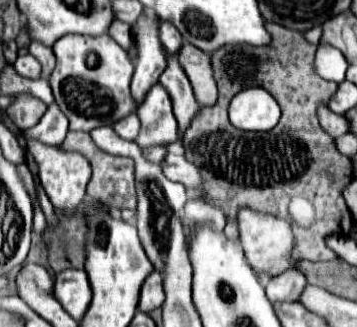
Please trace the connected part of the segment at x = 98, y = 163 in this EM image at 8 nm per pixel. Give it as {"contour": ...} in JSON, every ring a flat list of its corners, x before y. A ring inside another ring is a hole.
{"contour":[[68,132,66,140,62,142,62,148,68,148,68,150,80,150,92,164,92,178,88,182,88,196,102,202,104,206,108,208,130,208,134,210,136,208,136,190,134,190,134,164,132,160,128,158,122,158,122,156,112,156,112,154,106,154,102,152,92,136,88,132]]}

